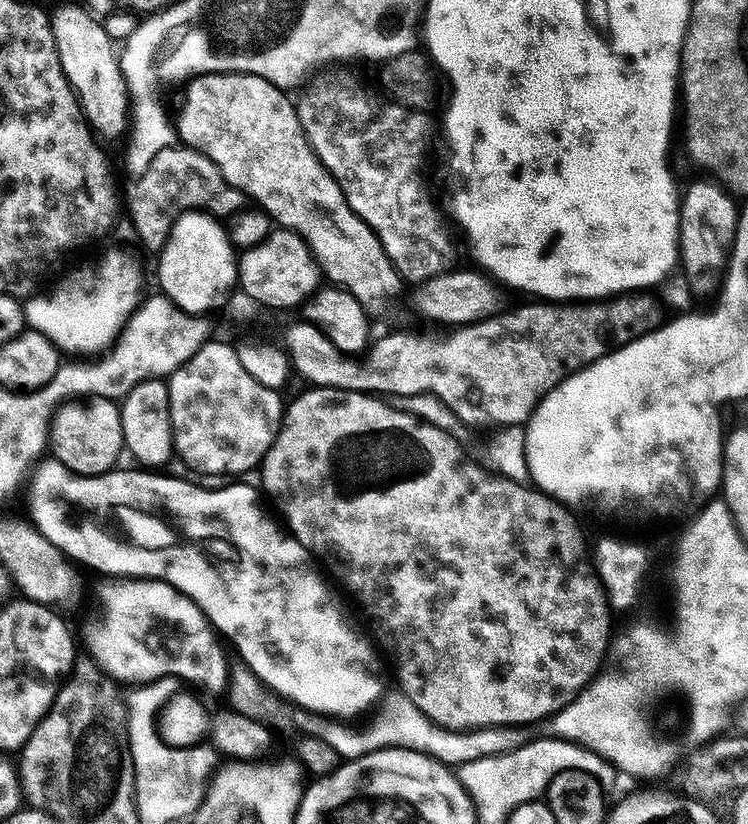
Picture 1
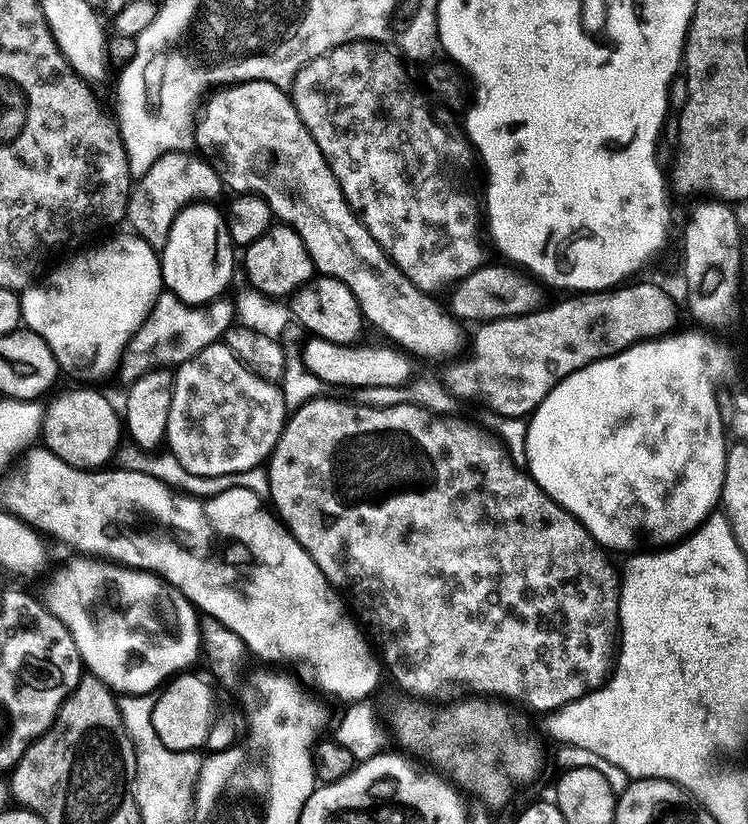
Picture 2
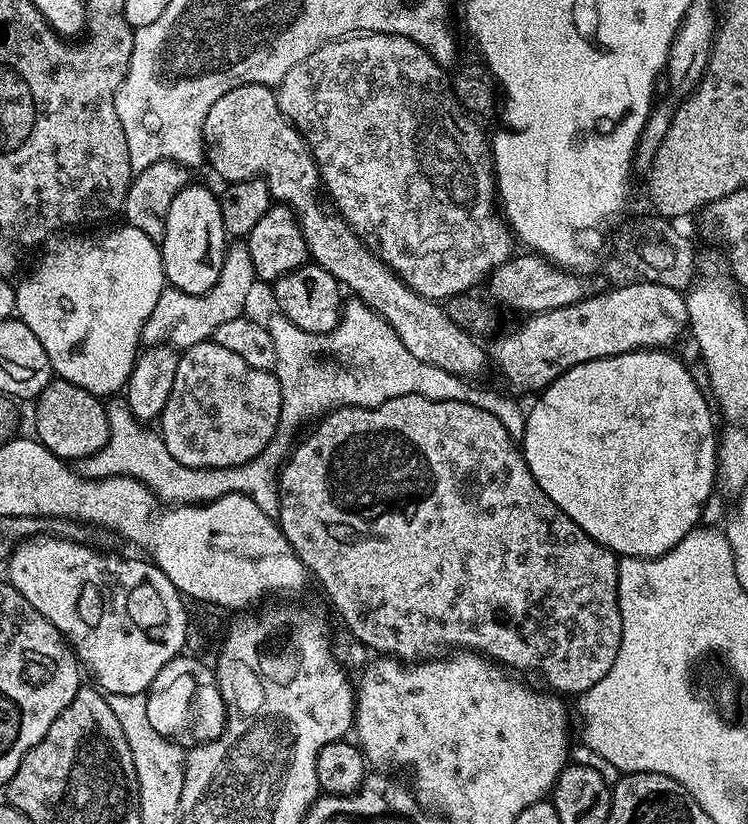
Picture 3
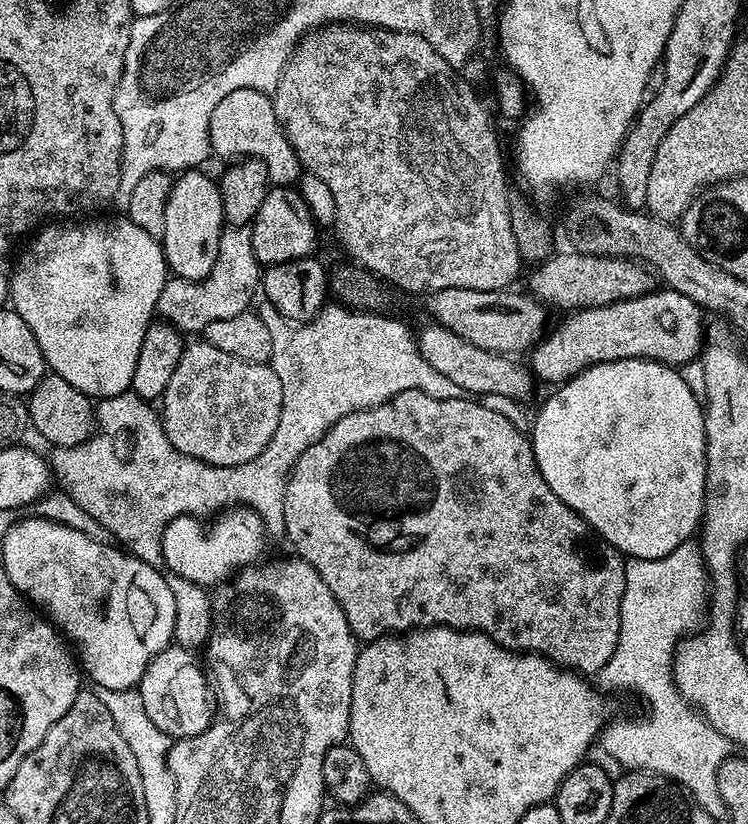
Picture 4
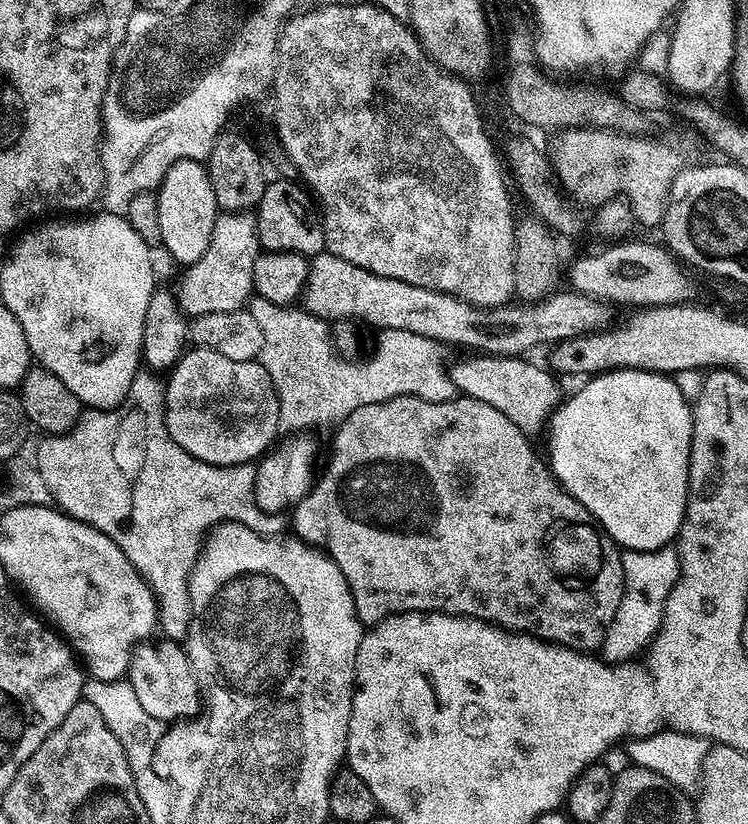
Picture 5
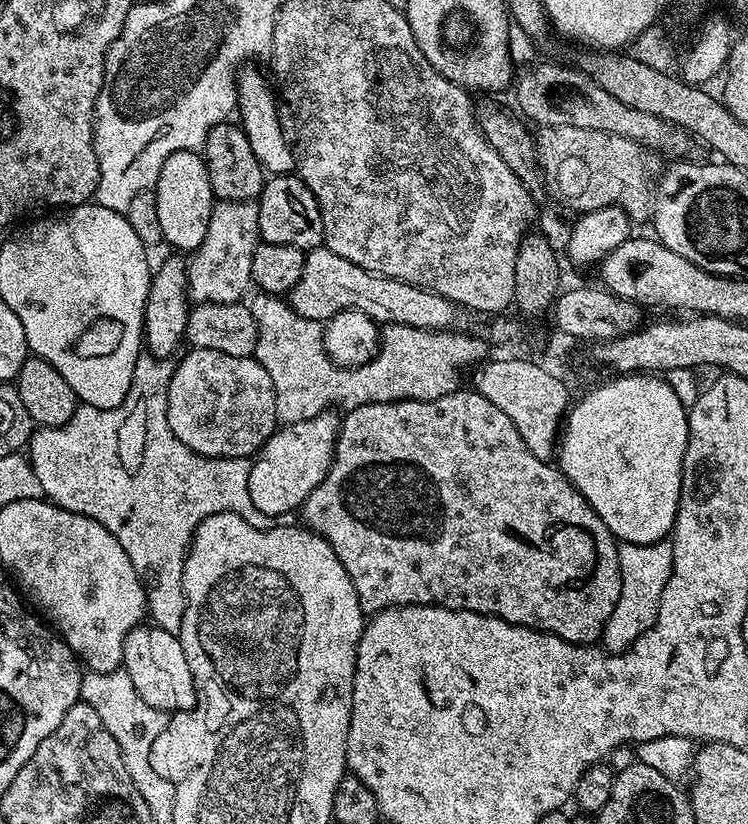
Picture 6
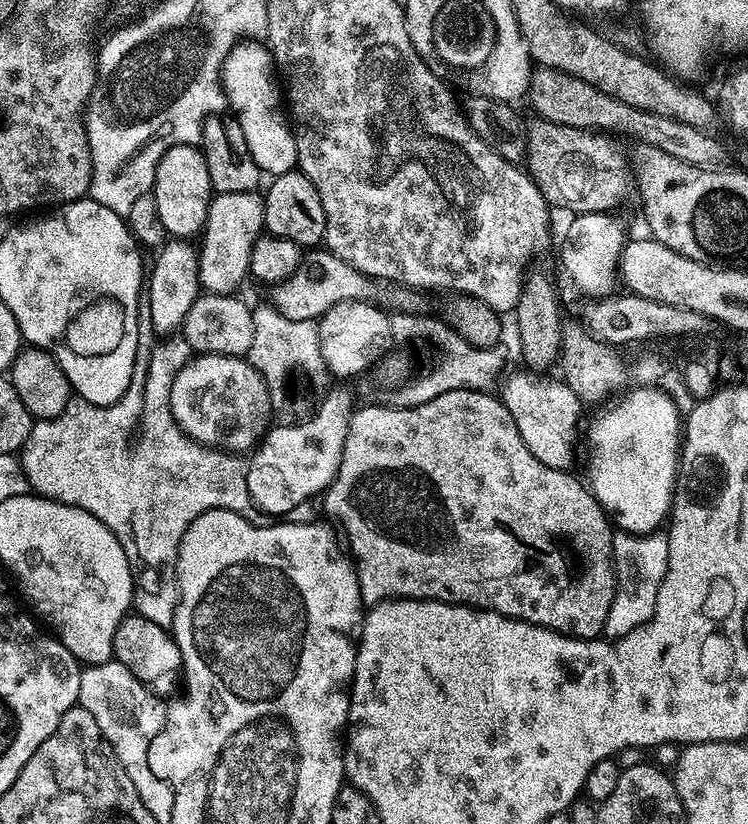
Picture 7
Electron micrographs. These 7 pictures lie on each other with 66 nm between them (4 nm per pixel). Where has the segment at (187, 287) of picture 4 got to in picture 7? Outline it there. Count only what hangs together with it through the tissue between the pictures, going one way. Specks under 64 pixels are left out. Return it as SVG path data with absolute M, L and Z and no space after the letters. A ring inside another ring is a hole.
M242 191L235 194L217 193L207 212L207 222L202 229L204 242L200 244L199 278L207 292L229 295L247 277L252 248L256 238L263 233L265 200L261 191Z

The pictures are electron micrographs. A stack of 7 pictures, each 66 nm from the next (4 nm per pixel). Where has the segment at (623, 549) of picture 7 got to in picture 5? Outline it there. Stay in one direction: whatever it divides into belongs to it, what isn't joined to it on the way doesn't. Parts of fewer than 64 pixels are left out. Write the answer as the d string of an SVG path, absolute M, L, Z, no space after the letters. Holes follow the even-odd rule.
M675 547L659 548L653 552L629 552L622 555L624 593L618 602L618 614L606 630L602 659L605 664L622 664L637 659L640 651L651 645L664 621L664 607L671 590L680 581L680 554Z

